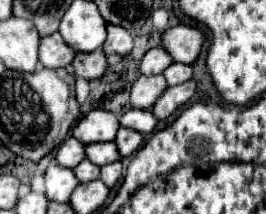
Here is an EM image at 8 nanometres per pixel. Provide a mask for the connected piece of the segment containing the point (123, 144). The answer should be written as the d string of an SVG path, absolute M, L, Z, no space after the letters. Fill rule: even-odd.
M123 127L117 131L117 137L115 137L115 145L117 145L117 151L121 157L127 157L133 151L137 151L141 141L143 141L141 133L131 131L131 129L123 129Z

